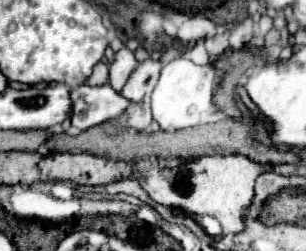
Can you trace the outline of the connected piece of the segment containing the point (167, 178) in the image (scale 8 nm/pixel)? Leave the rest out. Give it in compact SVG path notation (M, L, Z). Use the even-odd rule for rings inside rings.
M203 156L183 164L179 164L179 160L157 160L137 172L151 172L143 174L143 188L155 202L181 208L189 214L211 214L221 222L225 234L237 234L245 228L245 210L255 196L253 184L259 174L265 172L265 166L255 164L245 156ZM179 176L183 176L183 180L179 180Z

